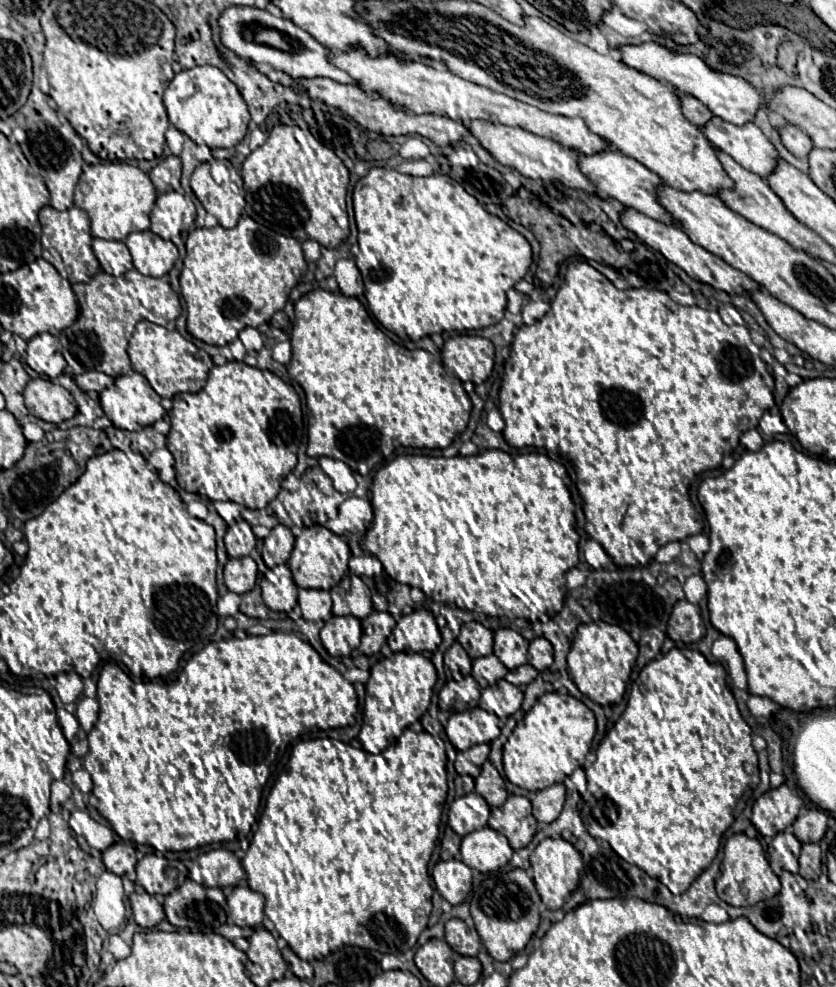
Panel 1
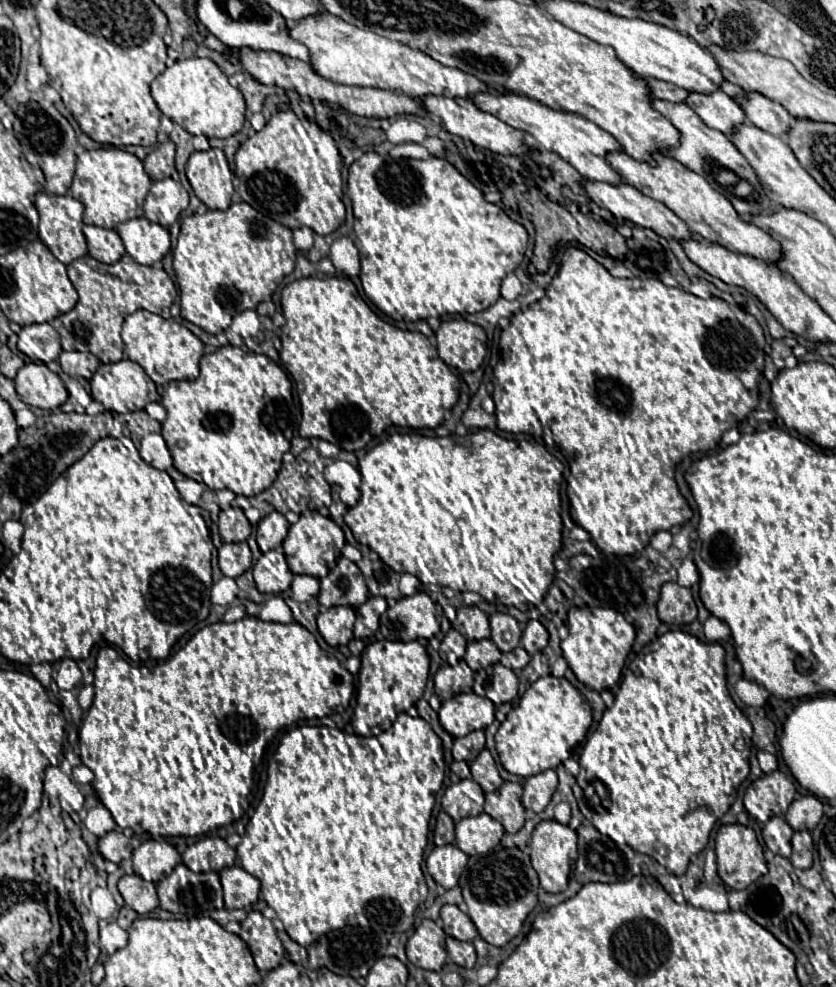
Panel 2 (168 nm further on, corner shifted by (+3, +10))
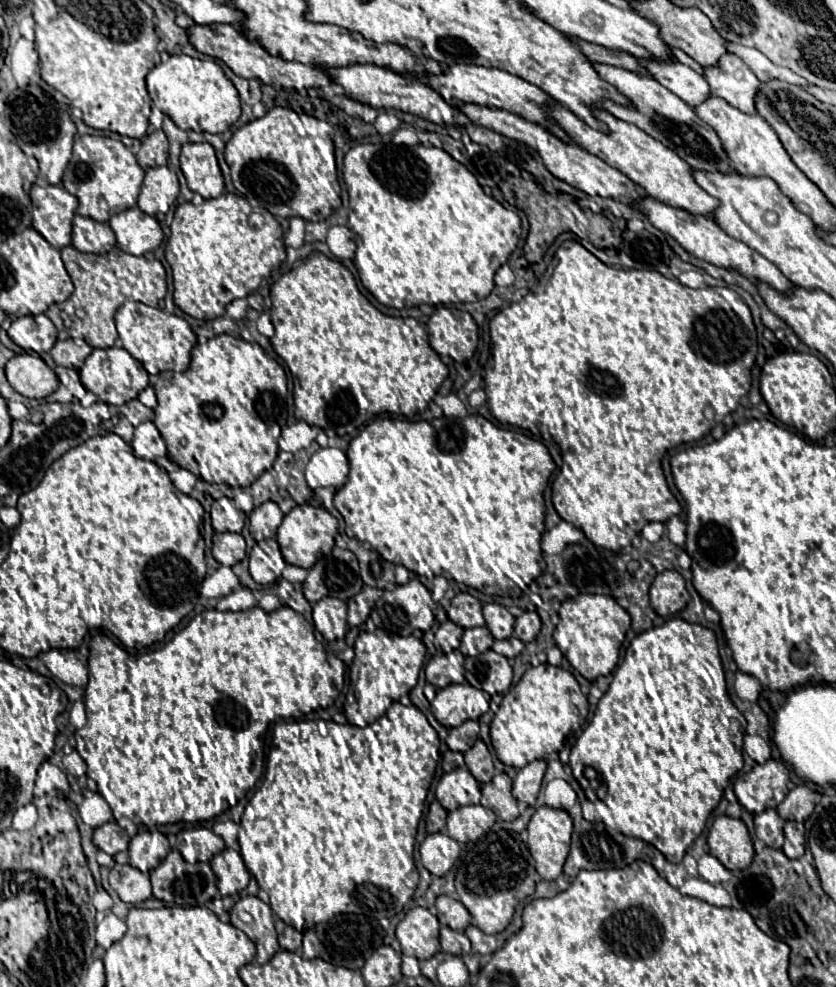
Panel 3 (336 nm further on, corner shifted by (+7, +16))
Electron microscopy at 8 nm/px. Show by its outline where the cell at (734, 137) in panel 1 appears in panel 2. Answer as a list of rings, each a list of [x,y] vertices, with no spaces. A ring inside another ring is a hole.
[[[715,90],[711,94],[703,92],[689,92],[685,104],[709,126],[725,136],[731,136],[733,126],[745,122],[743,110],[735,104],[733,98],[723,94],[721,90]]]

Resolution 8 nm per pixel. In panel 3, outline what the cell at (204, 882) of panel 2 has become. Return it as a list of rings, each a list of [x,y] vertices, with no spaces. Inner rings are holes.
[[[171,850],[169,856],[151,872],[151,884],[153,884],[153,896],[163,902],[175,902],[177,906],[205,906],[211,902],[217,894],[217,878],[209,864],[197,862],[189,864],[183,860],[183,856],[177,850]]]

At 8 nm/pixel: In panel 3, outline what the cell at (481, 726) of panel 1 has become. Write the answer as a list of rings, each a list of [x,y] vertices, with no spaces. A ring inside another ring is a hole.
[[[451,684],[437,690],[431,702],[431,712],[445,728],[455,728],[465,720],[479,720],[489,710],[485,694],[471,684]]]

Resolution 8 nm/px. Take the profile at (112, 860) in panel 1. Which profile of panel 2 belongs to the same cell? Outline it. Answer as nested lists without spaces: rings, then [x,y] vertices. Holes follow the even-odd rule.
[[[113,830],[113,832],[105,834],[105,836],[99,840],[99,852],[101,852],[107,860],[119,864],[121,860],[131,858],[133,848],[131,848],[131,844],[129,844],[129,838],[127,838],[121,830]]]

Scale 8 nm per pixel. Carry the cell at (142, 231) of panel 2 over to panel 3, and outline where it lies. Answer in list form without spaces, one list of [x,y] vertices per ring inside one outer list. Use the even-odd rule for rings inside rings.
[[[137,206],[111,216],[109,226],[117,236],[119,248],[133,256],[153,252],[163,242],[163,230],[159,222],[153,216],[141,212]]]

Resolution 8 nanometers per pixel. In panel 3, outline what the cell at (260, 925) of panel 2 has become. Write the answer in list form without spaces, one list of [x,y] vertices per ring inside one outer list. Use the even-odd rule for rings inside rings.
[[[243,896],[231,908],[231,924],[247,934],[247,938],[255,944],[259,964],[271,960],[271,956],[279,950],[277,932],[273,926],[273,912],[267,904],[263,904],[257,896]]]

